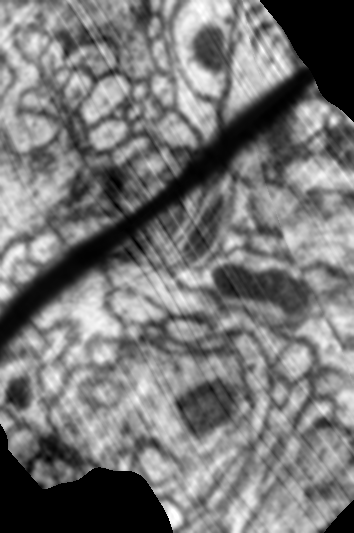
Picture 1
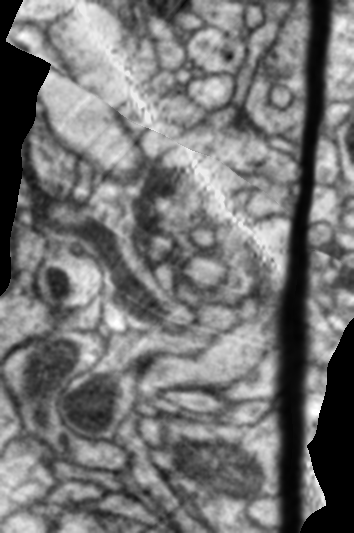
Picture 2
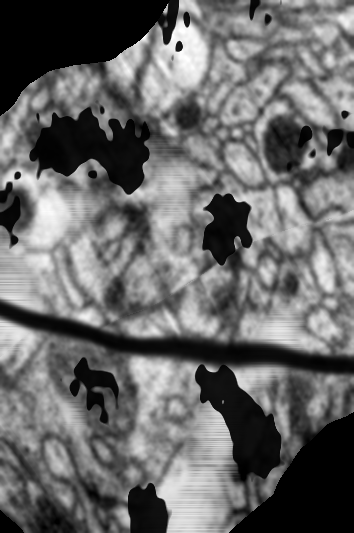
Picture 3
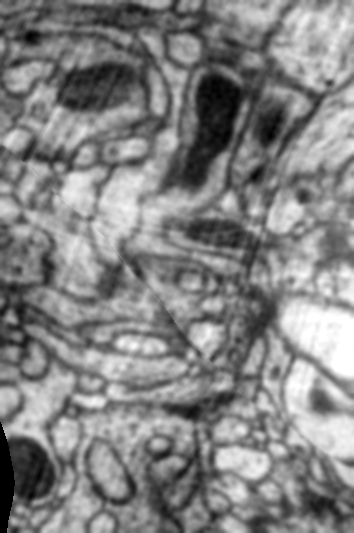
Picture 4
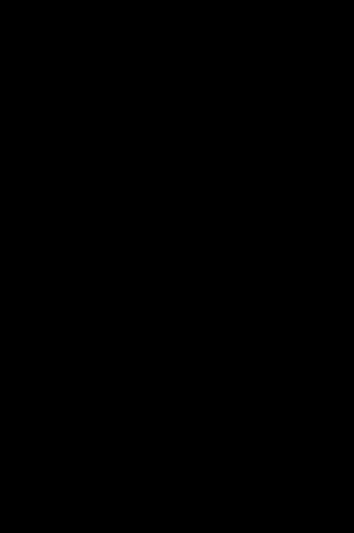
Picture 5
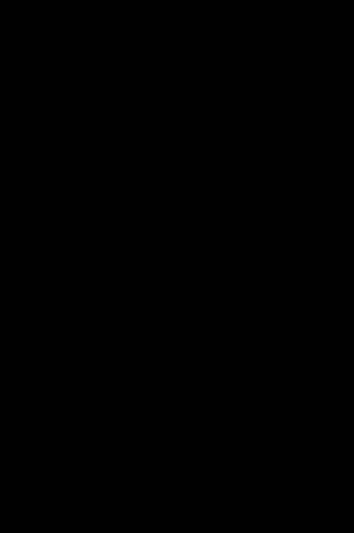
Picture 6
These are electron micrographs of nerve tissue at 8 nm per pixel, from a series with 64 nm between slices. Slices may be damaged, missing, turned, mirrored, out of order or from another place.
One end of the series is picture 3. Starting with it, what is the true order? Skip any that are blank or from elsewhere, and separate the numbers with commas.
3, 2, 4, 1

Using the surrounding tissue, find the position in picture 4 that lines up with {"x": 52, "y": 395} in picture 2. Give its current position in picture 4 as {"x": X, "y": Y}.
{"x": 259, "y": 91}

